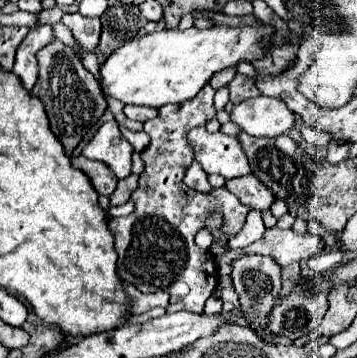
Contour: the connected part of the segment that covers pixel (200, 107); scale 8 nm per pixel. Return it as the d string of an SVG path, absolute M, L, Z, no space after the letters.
M205 84L195 98L183 104L167 104L159 108L155 120L145 122L145 132L151 136L151 144L141 152L145 170L139 176L137 190L131 194L135 210L125 218L111 218L109 222L109 228L115 234L115 250L119 254L117 274L121 280L135 284L141 292L165 290L171 296L167 312L189 310L201 314L205 300L217 286L217 270L213 264L211 270L207 270L209 254L193 240L203 228L203 220L214 212L221 212L222 232L230 239L243 228L249 214L249 208L239 204L239 198L227 192L225 186L203 194L183 184L185 170L193 162L193 148L187 140L187 132L205 126L207 120L215 118L213 96L215 90L211 84Z

